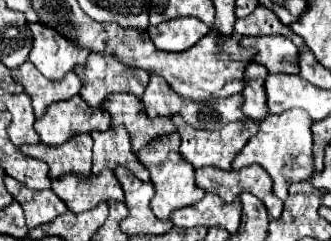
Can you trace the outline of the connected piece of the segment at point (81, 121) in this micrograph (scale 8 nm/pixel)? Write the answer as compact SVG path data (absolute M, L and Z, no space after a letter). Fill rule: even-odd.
M79 95L49 105L45 115L35 121L35 131L45 145L61 145L75 133L107 131L109 115L99 107L89 107Z

